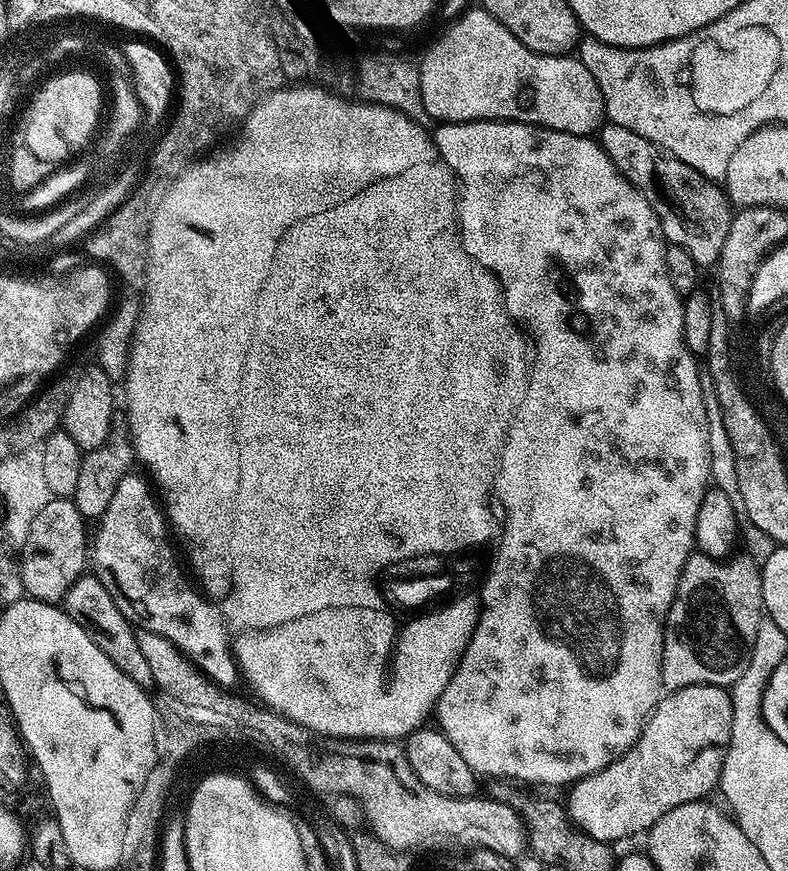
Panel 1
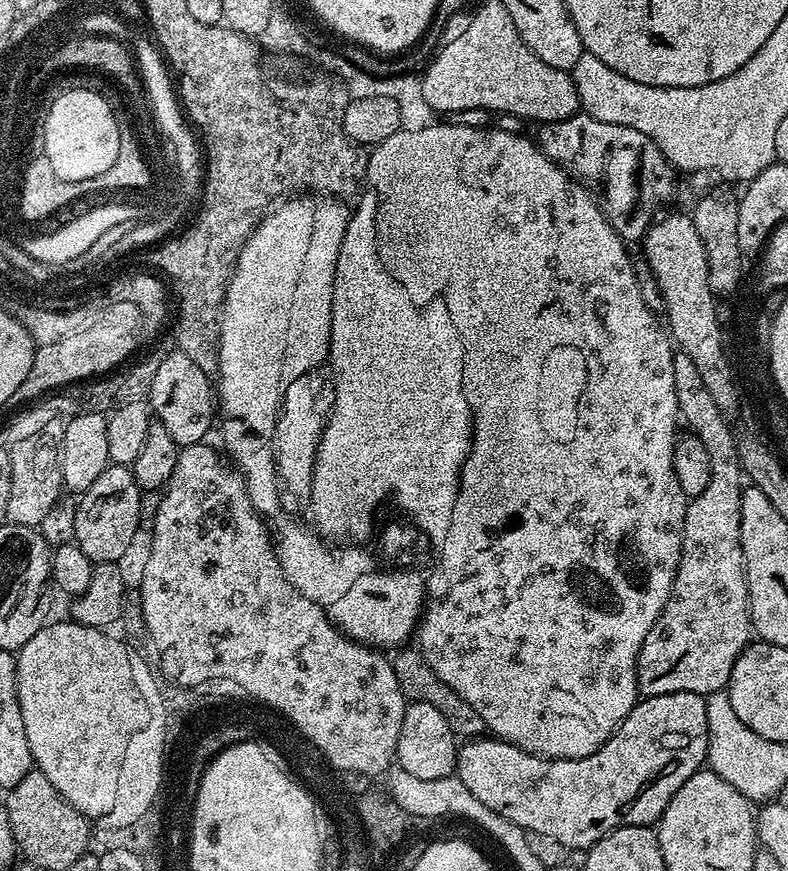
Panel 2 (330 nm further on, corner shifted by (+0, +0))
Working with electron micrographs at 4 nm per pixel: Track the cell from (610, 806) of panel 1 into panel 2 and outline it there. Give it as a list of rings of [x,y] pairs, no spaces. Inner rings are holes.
[[[675,692],[674,694],[643,697],[643,699],[632,707],[628,717],[616,727],[615,732],[612,733],[612,737],[605,744],[602,744],[598,751],[586,758],[578,758],[577,760],[546,760],[542,756],[535,756],[518,746],[514,746],[507,740],[499,738],[472,738],[459,745],[456,753],[455,775],[460,777],[462,786],[466,786],[466,790],[470,790],[470,794],[474,794],[474,798],[478,798],[478,802],[482,802],[482,806],[494,810],[502,818],[506,818],[510,823],[515,824],[517,828],[523,828],[529,833],[537,832],[535,834],[537,837],[558,842],[562,846],[566,846],[569,850],[576,850],[576,848],[587,850],[592,845],[598,843],[604,836],[608,836],[611,832],[619,828],[629,828],[630,826],[642,828],[655,825],[659,821],[660,815],[666,810],[670,798],[674,798],[676,791],[692,775],[701,771],[707,755],[708,727],[706,726],[705,697],[699,696],[696,692]]]

